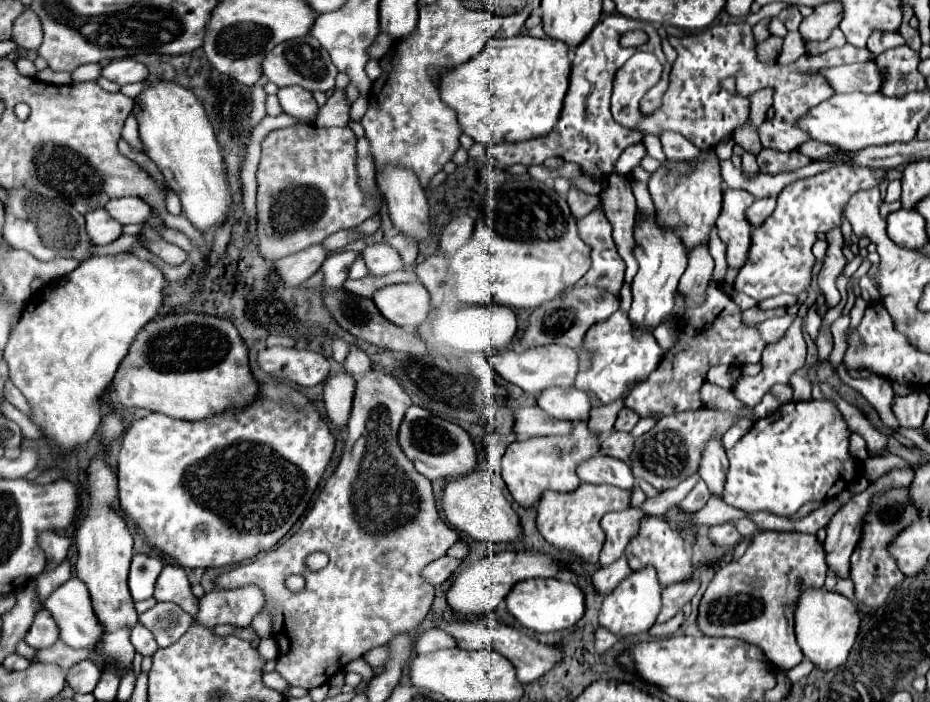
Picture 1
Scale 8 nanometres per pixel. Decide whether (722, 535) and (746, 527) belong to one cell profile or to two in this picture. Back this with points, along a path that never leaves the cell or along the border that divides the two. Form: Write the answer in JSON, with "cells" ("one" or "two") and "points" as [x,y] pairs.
{"cells":"two","points":[[731,522],[738,530],[739,534],[741,534],[741,536],[743,537]]}

